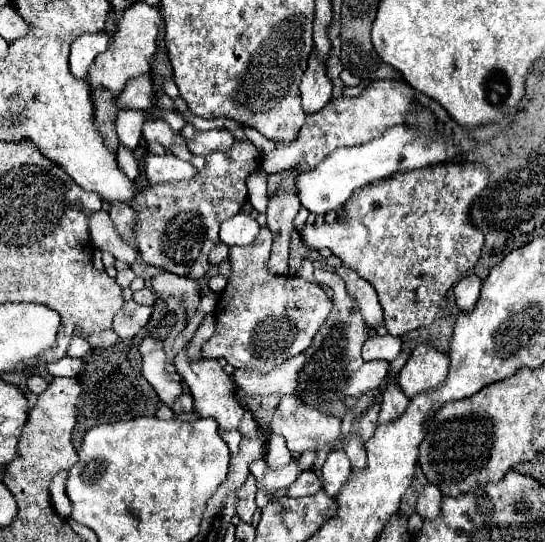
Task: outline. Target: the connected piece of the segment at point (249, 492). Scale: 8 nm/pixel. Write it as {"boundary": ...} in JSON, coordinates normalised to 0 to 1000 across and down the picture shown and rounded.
{"boundary":[[[455,876],[444,902],[433,913],[433,950],[448,961],[448,965],[462,965],[466,943],[470,943],[470,928],[466,928],[466,910],[470,910],[470,891],[466,891],[466,876]]]}

